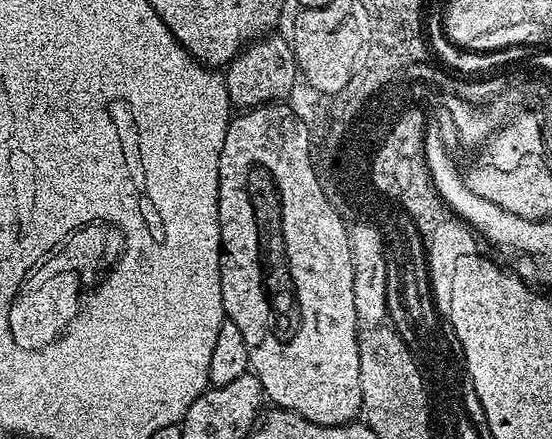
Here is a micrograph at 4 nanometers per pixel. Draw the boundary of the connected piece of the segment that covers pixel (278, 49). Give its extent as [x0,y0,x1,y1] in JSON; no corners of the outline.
[224,34,299,110]

